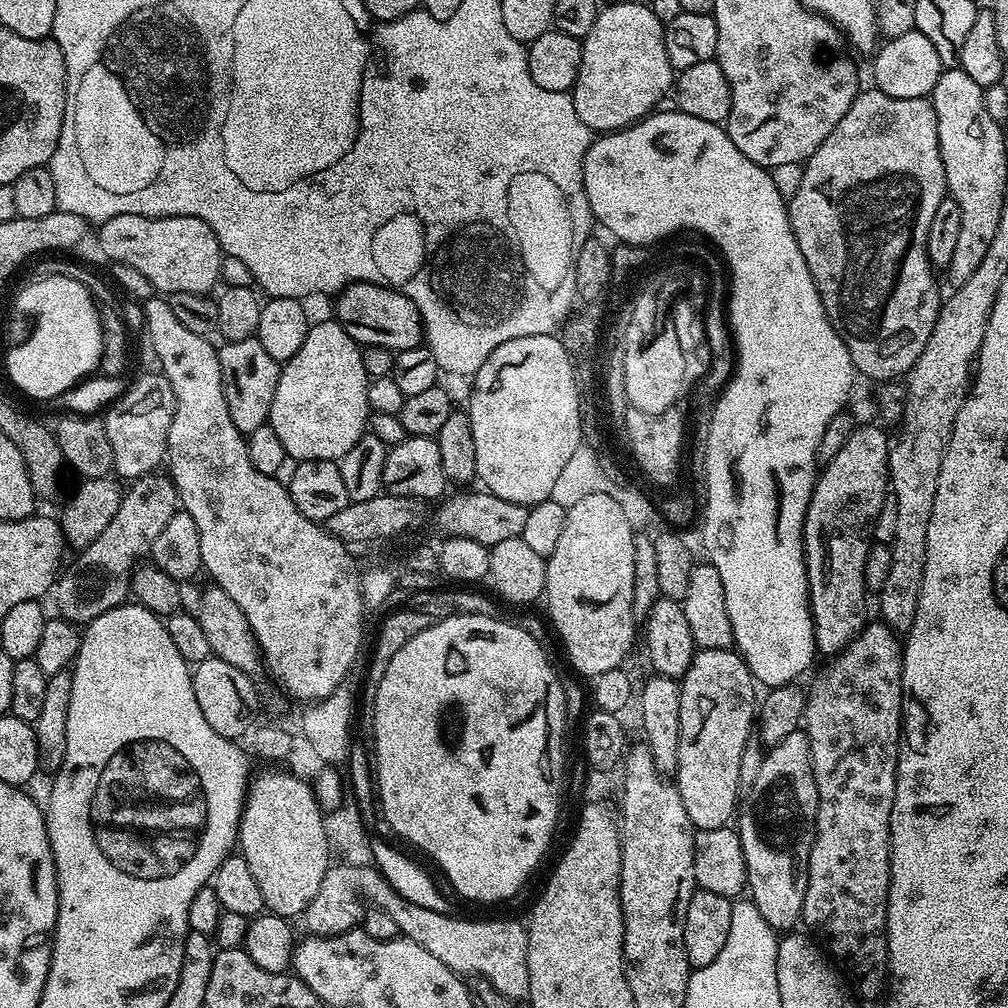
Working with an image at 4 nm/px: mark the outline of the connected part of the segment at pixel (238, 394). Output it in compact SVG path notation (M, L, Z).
M255 336L245 340L230 340L219 345L216 357L222 370L222 394L226 394L226 410L230 410L230 422L245 434L258 430L268 423L270 406L274 402L274 390L278 390L281 361L270 358Z

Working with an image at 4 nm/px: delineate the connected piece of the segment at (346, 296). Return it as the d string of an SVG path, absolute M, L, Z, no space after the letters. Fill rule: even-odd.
M359 280L357 284L347 284L335 300L334 319L357 344L382 346L390 349L393 354L421 347L424 340L424 320L418 312L418 306L414 306L412 299L403 292Z

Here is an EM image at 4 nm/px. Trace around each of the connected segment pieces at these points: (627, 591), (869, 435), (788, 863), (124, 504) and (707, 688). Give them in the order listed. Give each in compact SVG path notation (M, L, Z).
M602 492L586 493L571 504L567 505L568 513L566 522L562 526L562 535L558 537L558 546L554 549L554 554L546 557L546 567L548 573L544 579L544 596L548 600L548 616L552 619L552 624L556 627L556 632L560 635L560 640L564 643L564 648L568 651L568 660L587 678L595 678L598 674L606 674L606 670L614 670L621 667L628 656L628 651L632 648L632 643L637 643L638 621L634 618L632 603L634 602L634 527L626 520L622 505L619 505L614 498L608 497Z
M857 426L854 434L846 438L846 444L830 463L823 465L812 487L812 497L804 519L804 564L808 568L808 595L812 609L812 629L816 635L816 650L821 657L833 657L847 646L864 628L868 616L869 593L864 586L866 554L873 539L872 526L878 510L890 492L888 474L888 449L890 439L883 427Z
M797 730L765 751L762 770L758 770L758 778L754 778L754 786L746 793L738 816L748 871L746 888L749 893L752 891L750 899L758 906L758 914L774 929L792 930L801 923L817 814L818 786L812 773L810 746L807 735Z
M149 474L141 476L138 480L133 480L127 485L126 491L121 498L121 505L114 518L110 519L109 525L102 530L101 534L91 545L84 548L79 553L80 556L72 565L65 567L56 577L56 583L50 593L51 599L56 599L56 608L61 617L71 620L77 626L87 626L94 618L106 614L106 610L117 608L129 599L129 584L122 584L124 578L120 572L124 566L118 566L126 562L126 552L130 548L149 548L158 534L162 533L162 528L170 522L170 518L178 511L178 497L176 487L172 485L172 477L167 474Z
M702 648L693 655L692 664L679 681L679 685L680 741L674 783L680 791L682 806L686 806L686 814L690 814L693 828L702 832L722 828L731 821L728 819L732 815L733 819L738 812L738 801L742 796L740 790L742 750L753 735L754 721L758 716L758 692L756 696L758 684L753 680L748 663L739 652L732 648L722 650Z

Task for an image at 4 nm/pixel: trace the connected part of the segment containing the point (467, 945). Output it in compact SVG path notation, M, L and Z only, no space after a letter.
M333 863L328 873L322 878L322 886L318 886L318 894L306 906L302 913L304 920L304 932L314 936L336 936L340 932L351 932L361 923L362 907L360 908L360 896L364 900L372 900L375 907L380 908L390 918L394 918L397 933L403 934L407 939L418 942L422 950L430 950L438 962L442 962L449 970L457 974L463 974L468 978L485 980L496 991L500 991L505 998L513 1002L520 1002L528 995L530 986L530 970L528 969L528 929L523 923L516 920L459 920L448 912L435 912L423 906L415 905L407 901L397 893L390 882L381 876L372 866L350 866L349 864Z

